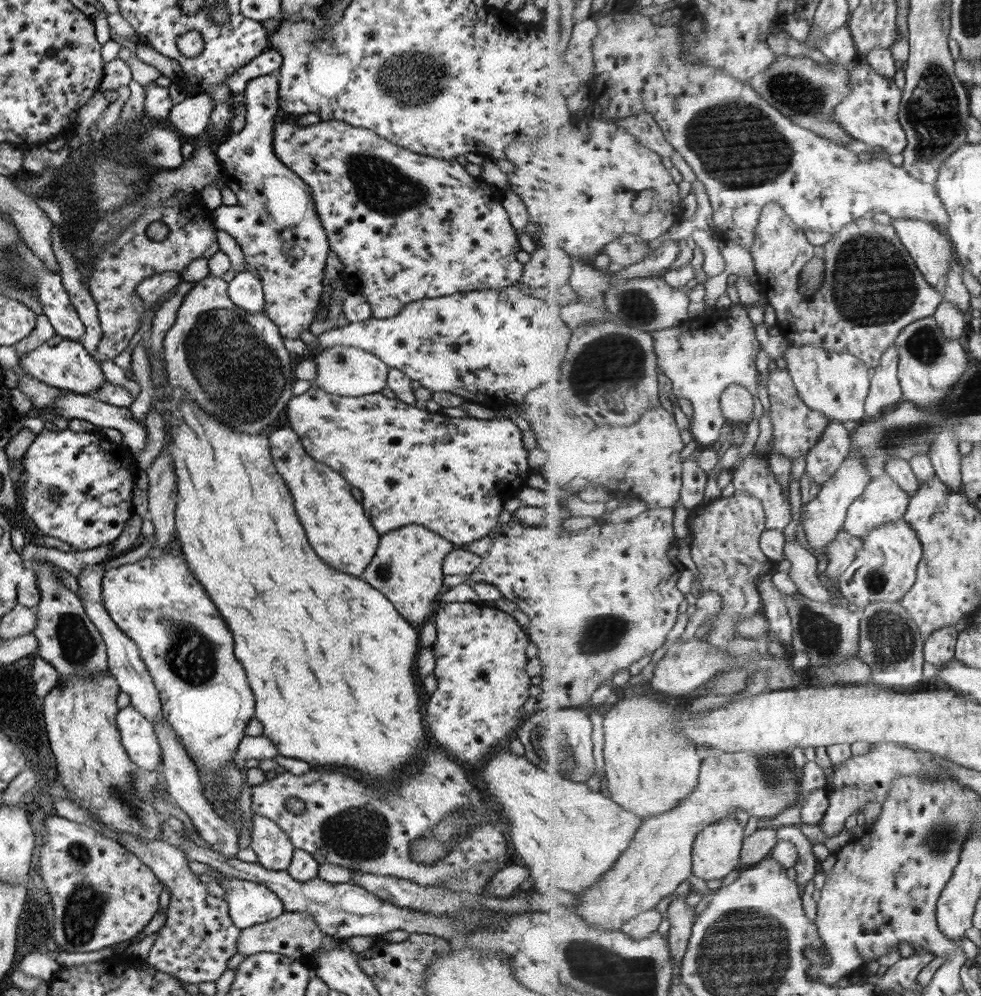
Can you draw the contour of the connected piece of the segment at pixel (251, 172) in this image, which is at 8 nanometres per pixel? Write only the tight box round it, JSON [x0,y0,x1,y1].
[211,71,330,340]

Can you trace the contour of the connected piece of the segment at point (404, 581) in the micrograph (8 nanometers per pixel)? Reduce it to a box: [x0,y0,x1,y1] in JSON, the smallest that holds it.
[359,526,454,624]

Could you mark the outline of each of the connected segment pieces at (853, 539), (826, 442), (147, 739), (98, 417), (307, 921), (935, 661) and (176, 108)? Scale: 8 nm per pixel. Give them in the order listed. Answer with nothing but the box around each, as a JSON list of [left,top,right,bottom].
[[824,530,864,580],[807,420,853,484],[114,704,161,772],[38,392,146,454],[235,911,328,960],[925,625,957,671],[165,93,212,137]]

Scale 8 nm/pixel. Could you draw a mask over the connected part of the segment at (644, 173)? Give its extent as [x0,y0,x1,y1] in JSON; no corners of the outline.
[504,115,685,259]

